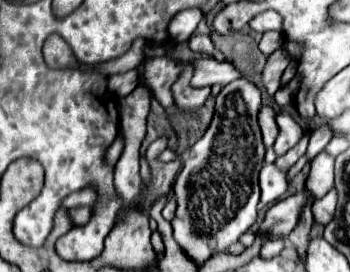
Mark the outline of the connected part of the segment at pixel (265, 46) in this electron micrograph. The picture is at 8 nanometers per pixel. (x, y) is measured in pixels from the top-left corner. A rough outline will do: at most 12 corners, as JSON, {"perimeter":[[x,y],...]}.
{"perimeter":[[264,32],[258,48],[268,56],[284,44],[280,32]]}

